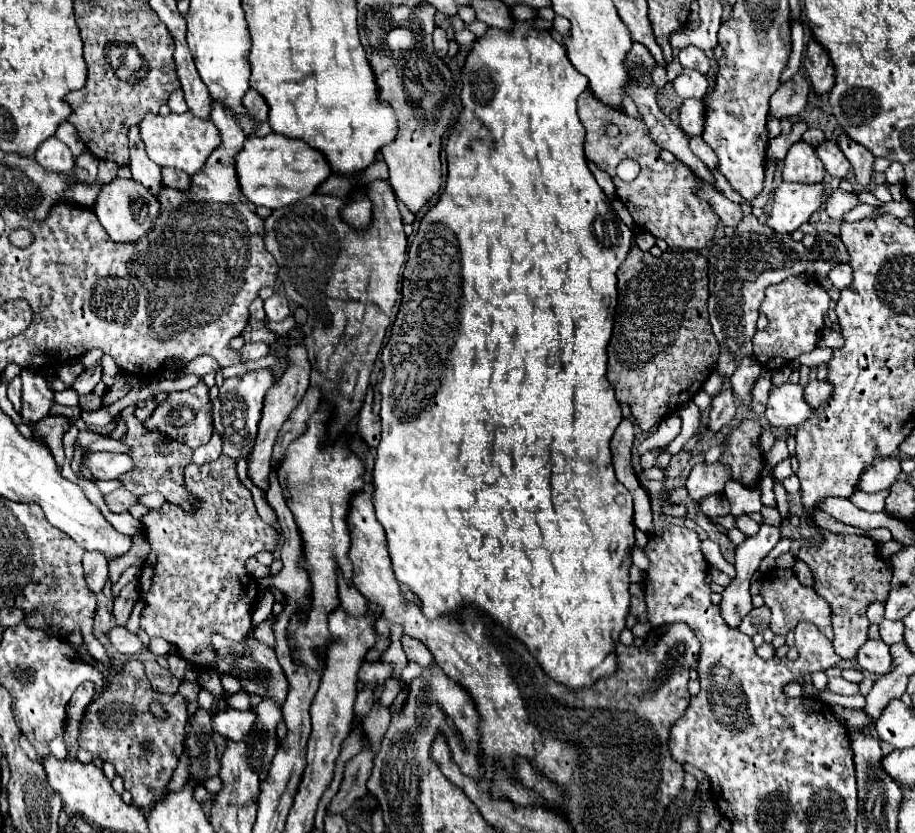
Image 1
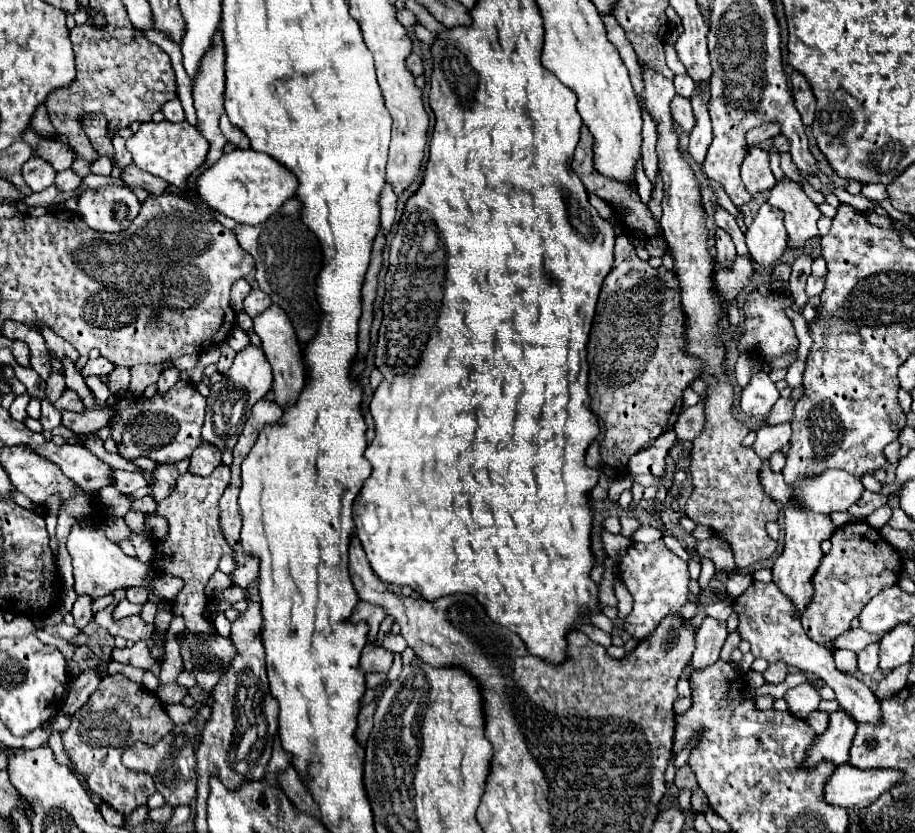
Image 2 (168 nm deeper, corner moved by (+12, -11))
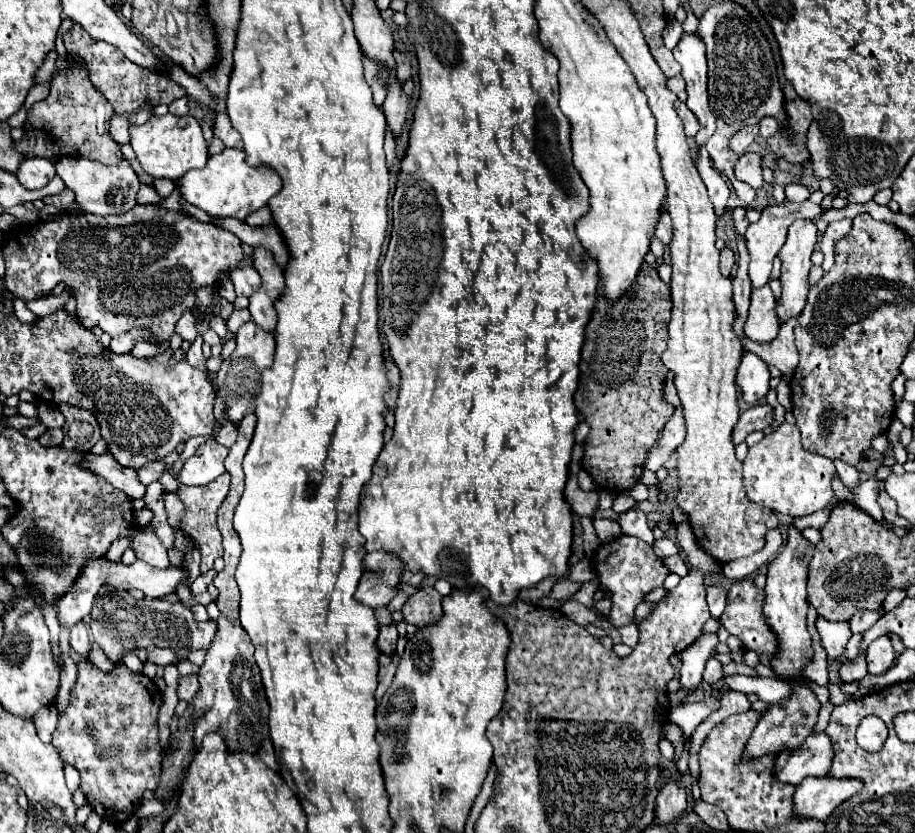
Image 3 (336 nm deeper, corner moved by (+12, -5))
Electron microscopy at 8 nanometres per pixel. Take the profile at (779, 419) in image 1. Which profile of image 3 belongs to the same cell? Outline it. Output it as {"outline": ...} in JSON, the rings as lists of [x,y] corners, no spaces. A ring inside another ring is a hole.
{"outline":[[[744,354],[738,374],[736,374],[736,384],[742,390],[742,398],[748,406],[754,406],[758,400],[762,400],[768,390],[770,390],[770,372],[768,366],[756,356],[756,354]]]}

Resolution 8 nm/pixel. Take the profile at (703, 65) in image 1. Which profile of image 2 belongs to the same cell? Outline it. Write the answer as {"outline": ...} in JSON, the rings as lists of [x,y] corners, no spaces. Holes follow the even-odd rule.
{"outline":[[[684,74],[684,76],[674,76],[674,88],[676,88],[676,94],[678,96],[684,96],[684,98],[690,98],[696,84]]]}

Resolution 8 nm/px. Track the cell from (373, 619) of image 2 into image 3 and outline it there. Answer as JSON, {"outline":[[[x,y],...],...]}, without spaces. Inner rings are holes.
{"outline":[[[372,552],[364,556],[366,572],[360,578],[356,600],[370,606],[370,608],[382,608],[386,606],[394,596],[394,586],[400,584],[398,576],[404,570],[402,562],[398,558],[392,558],[386,552]]]}

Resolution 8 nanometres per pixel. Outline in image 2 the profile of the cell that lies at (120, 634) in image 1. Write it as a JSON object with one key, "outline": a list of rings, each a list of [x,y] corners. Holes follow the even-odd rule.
{"outline":[[[138,642],[136,646],[132,646],[132,648],[124,648],[124,650],[114,648],[114,652],[112,652],[112,660],[120,662],[120,664],[130,664],[130,666],[134,666],[134,668],[142,668],[142,670],[150,670],[150,668],[156,664],[156,660],[152,658],[150,648],[148,648],[146,642]]]}

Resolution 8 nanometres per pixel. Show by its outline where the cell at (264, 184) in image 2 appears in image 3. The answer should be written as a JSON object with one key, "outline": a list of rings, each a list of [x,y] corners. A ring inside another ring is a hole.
{"outline":[[[226,148],[224,152],[210,156],[202,170],[190,170],[174,184],[184,200],[206,210],[210,216],[234,216],[238,220],[244,220],[266,206],[268,200],[282,190],[282,178],[278,178],[278,174],[266,170],[266,166],[250,166],[246,162],[246,154],[236,148]]]}

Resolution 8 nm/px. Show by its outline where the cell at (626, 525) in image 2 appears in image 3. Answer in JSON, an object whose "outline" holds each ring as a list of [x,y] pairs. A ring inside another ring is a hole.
{"outline":[[[596,518],[594,528],[596,528],[596,534],[602,542],[610,542],[622,534],[618,520],[610,520],[610,518]]]}

